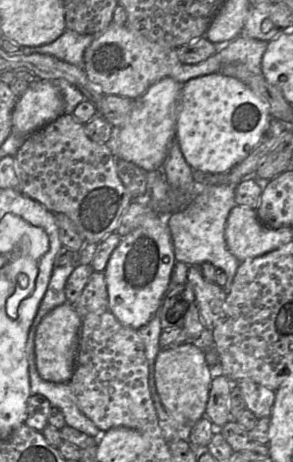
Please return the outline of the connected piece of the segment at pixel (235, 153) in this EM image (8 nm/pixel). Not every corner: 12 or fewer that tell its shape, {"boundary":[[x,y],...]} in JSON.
{"boundary":[[220,72],[181,89],[177,142],[199,174],[225,174],[272,116]]}

